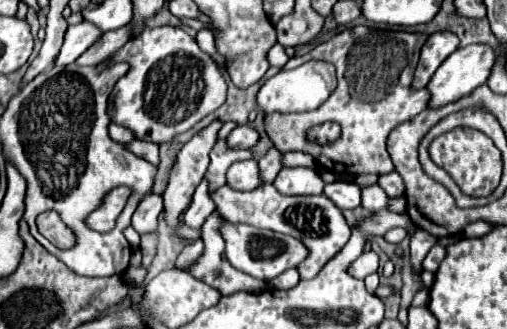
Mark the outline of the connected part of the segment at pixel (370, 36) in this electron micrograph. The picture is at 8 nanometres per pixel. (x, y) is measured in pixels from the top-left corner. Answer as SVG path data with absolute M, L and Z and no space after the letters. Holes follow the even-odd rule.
M351 27L329 41L313 47L305 55L295 55L287 61L285 69L299 67L305 61L321 59L329 61L337 69L337 91L311 113L269 113L265 117L265 129L273 145L287 151L305 151L315 157L319 165L341 175L375 173L385 175L393 171L391 157L385 149L385 139L393 127L415 117L429 103L427 89L413 89L413 73L419 61L419 51L427 41L427 33L405 33L369 27ZM369 31L369 33L367 33ZM369 43L369 51L363 51ZM353 47L361 47L361 51ZM323 121L333 121L341 127L341 137L329 145L313 145L307 141L307 131Z

